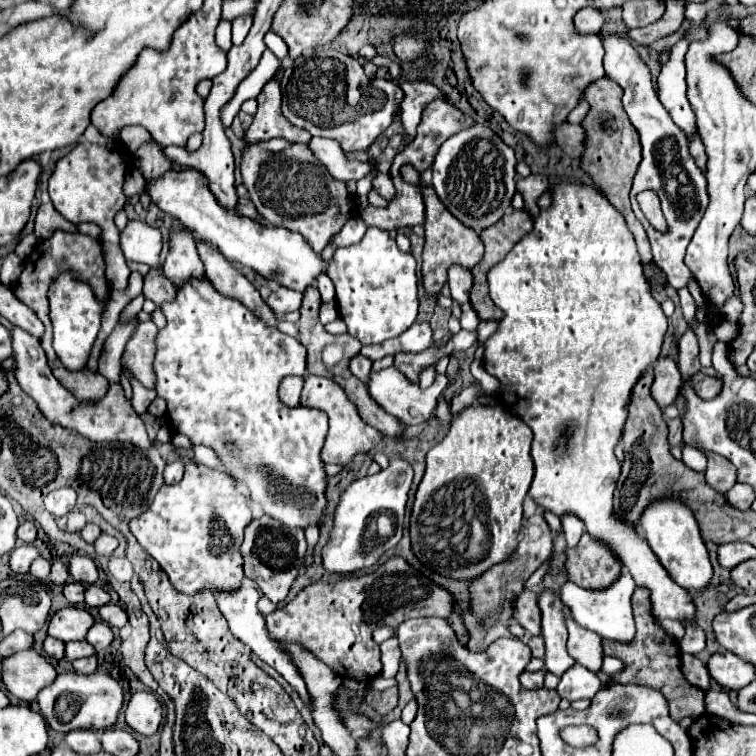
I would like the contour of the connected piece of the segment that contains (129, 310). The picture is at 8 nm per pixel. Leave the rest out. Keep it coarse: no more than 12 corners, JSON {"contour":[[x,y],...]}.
{"contour":[[140,294],[122,311],[119,322],[126,324],[142,310],[145,297]]}

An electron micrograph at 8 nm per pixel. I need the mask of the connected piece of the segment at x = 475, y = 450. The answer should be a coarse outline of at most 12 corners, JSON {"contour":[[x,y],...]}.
{"contour":[[472,404],[426,456],[412,550],[474,578],[518,546],[532,430]]}

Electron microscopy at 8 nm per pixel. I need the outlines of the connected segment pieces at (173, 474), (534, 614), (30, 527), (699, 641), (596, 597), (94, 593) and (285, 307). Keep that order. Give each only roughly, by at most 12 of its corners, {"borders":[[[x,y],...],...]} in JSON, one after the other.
{"borders":[[[170,462],[164,468],[164,482],[182,480],[184,464]],[[534,590],[512,600],[514,620],[540,634],[540,610]],[[30,520],[18,528],[18,540],[32,544],[36,540],[36,526]],[[686,628],[680,650],[698,654],[706,646],[704,630]],[[626,572],[604,590],[562,584],[572,618],[608,640],[630,642],[636,584]],[[100,586],[86,588],[86,604],[100,608],[110,594]],[[284,286],[266,304],[276,316],[300,308],[302,294]]]}

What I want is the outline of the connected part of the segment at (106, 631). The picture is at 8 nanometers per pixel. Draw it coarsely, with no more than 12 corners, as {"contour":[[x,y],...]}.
{"contour":[[104,622],[88,630],[86,640],[102,652],[112,642],[112,630]]}

